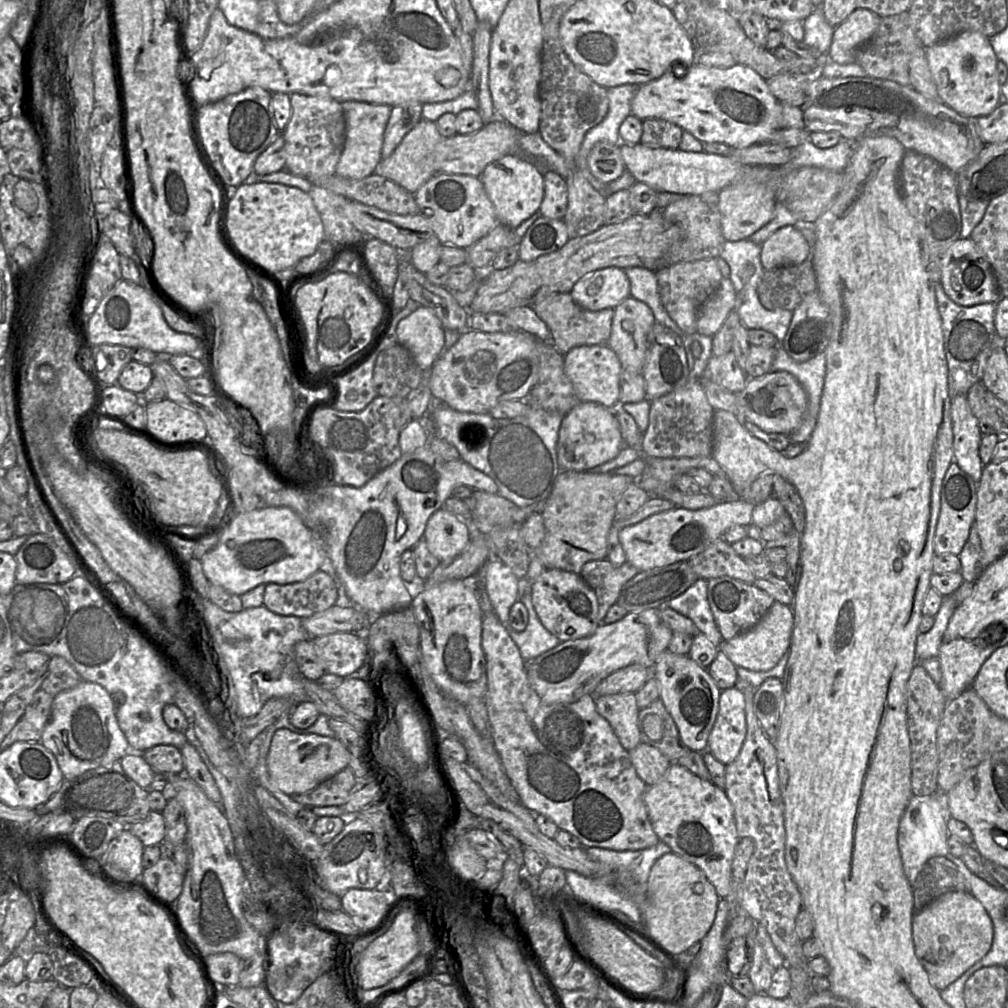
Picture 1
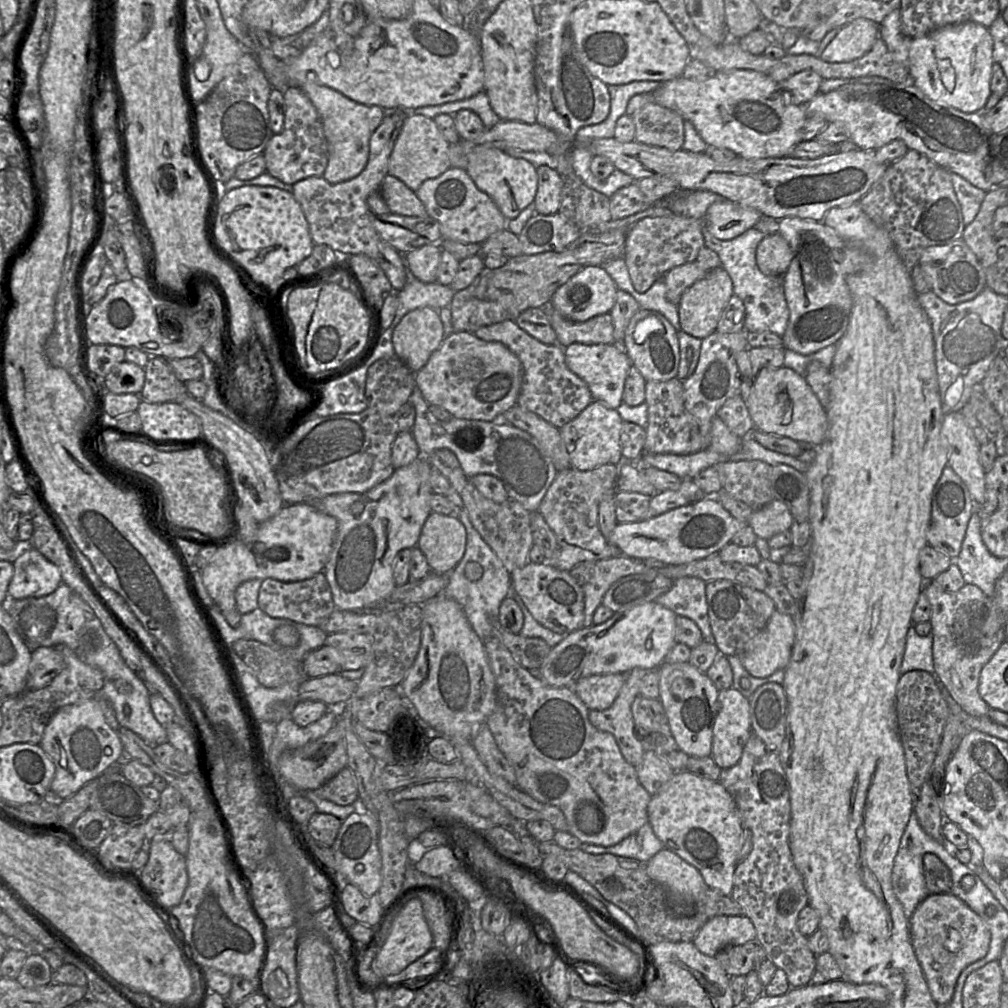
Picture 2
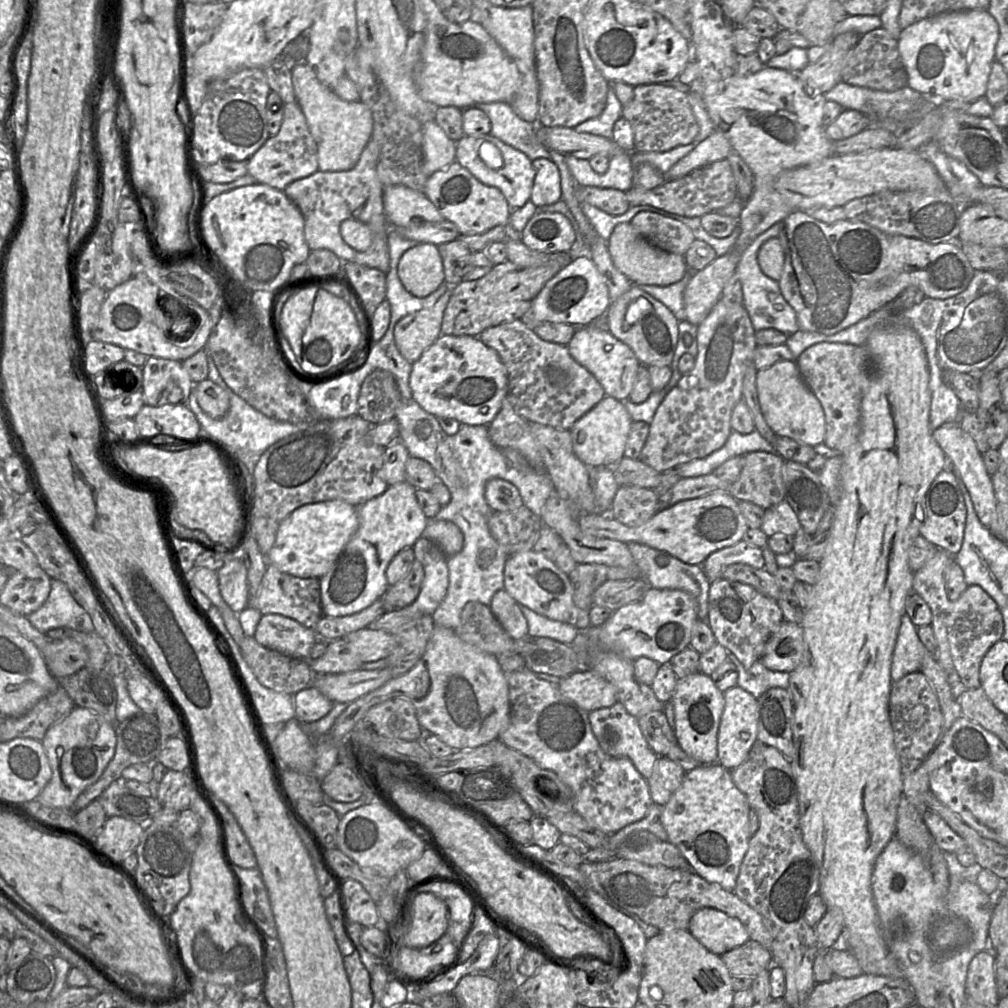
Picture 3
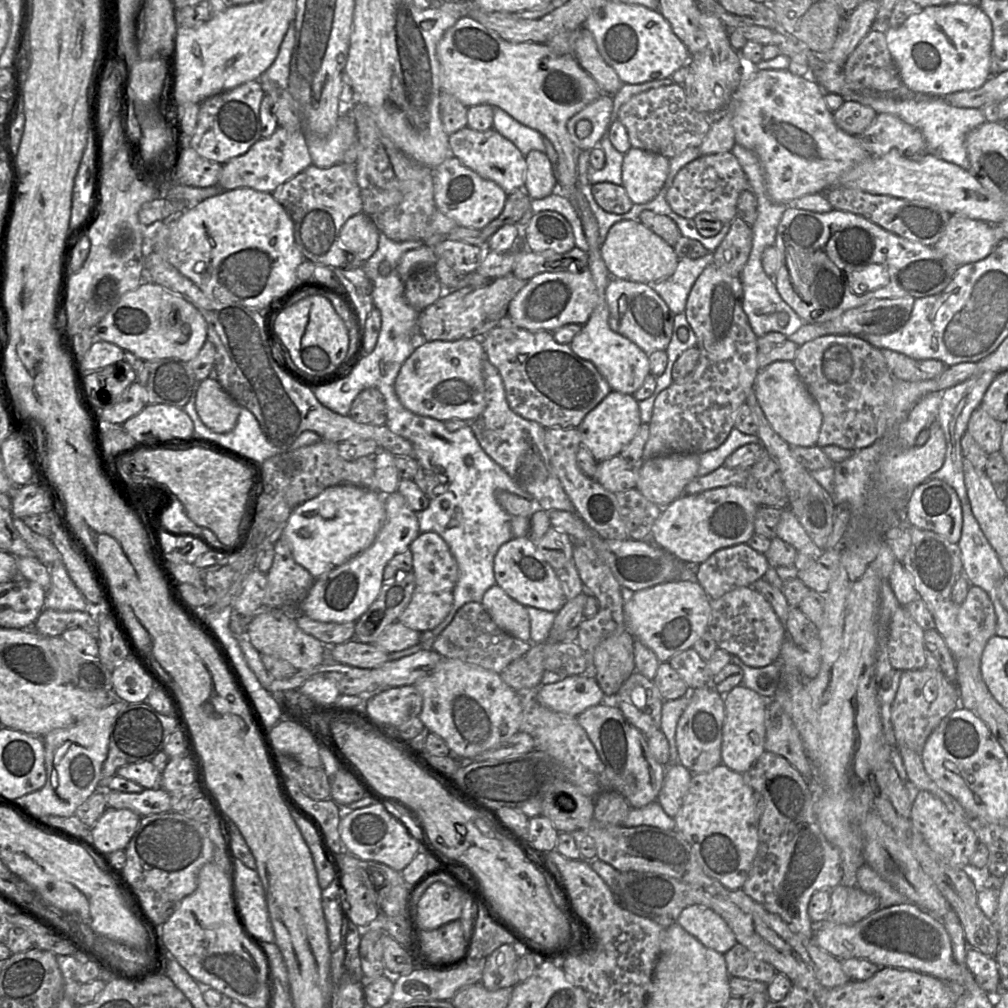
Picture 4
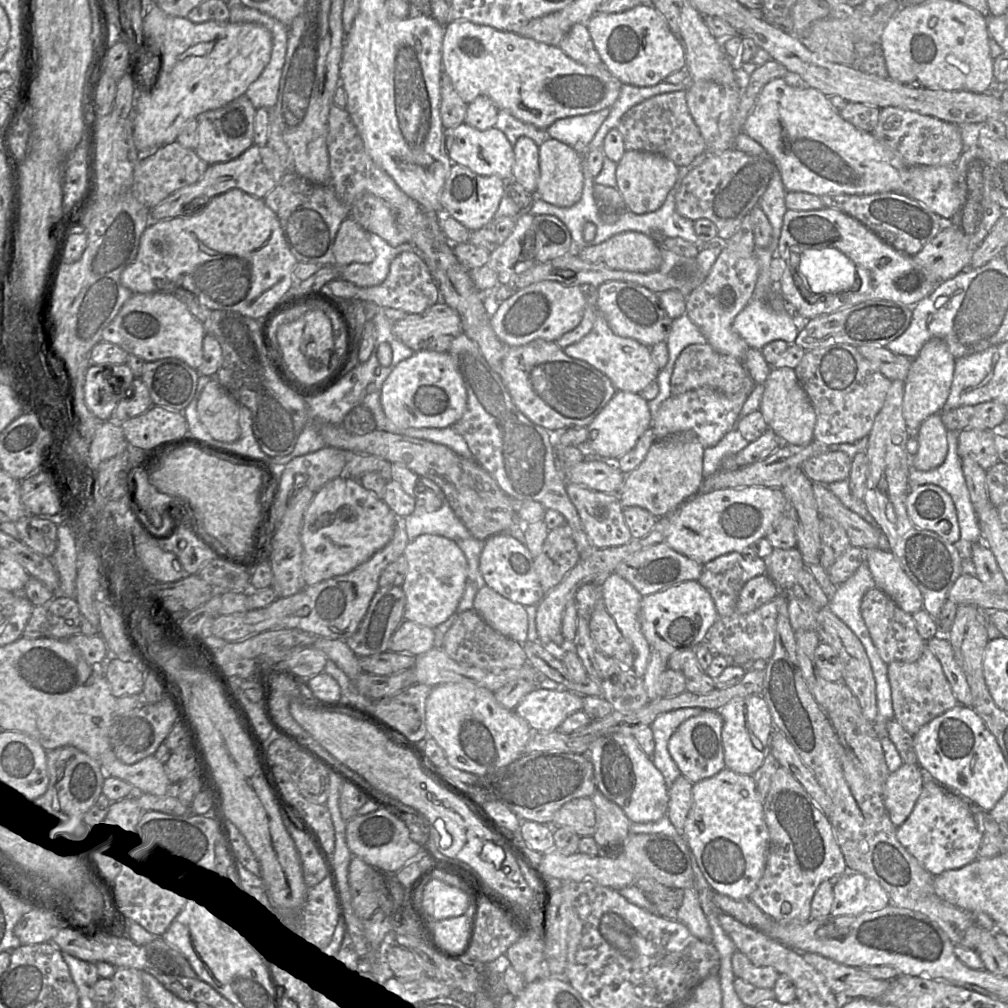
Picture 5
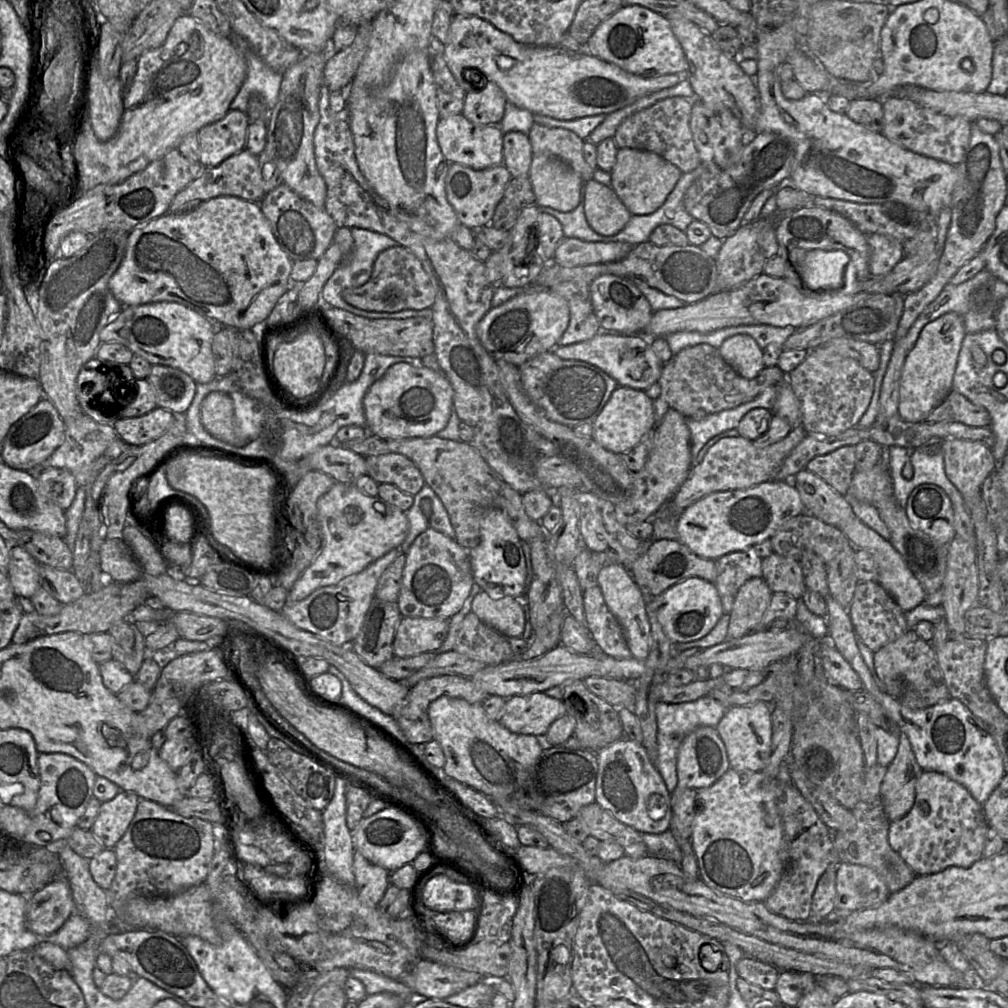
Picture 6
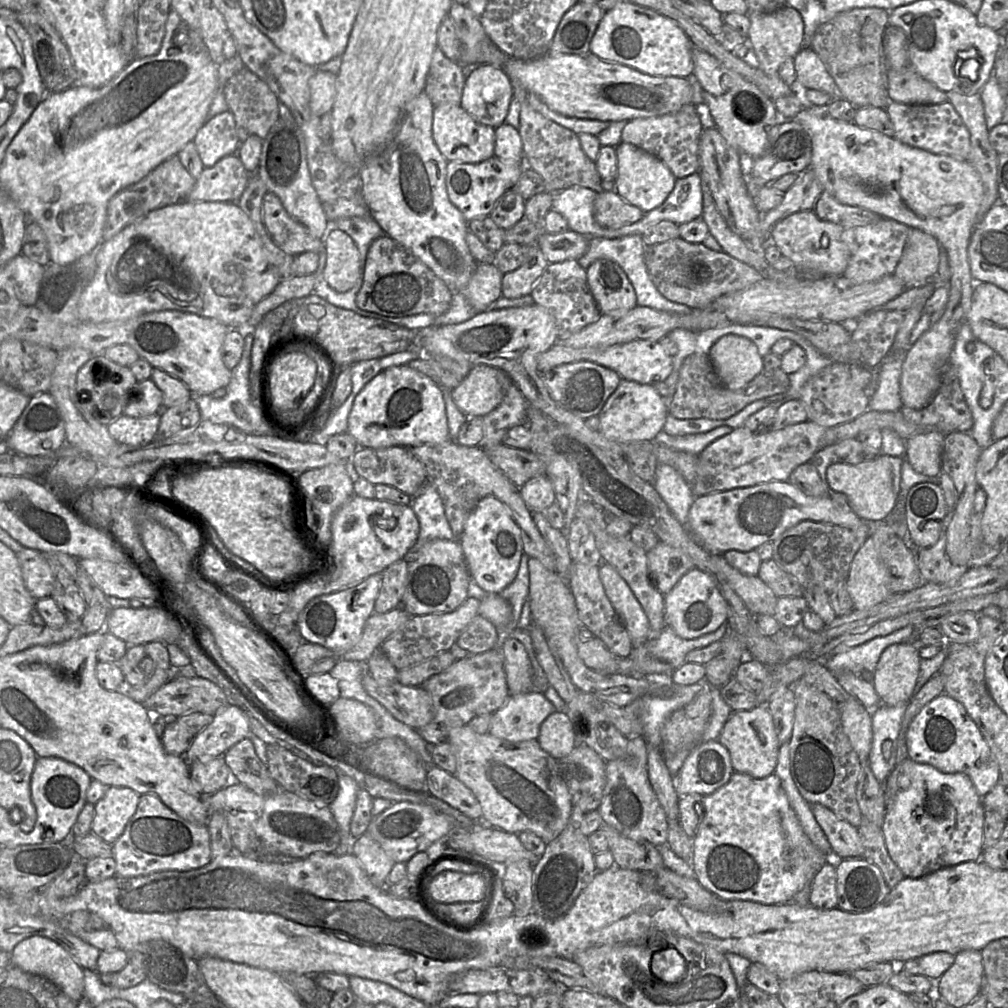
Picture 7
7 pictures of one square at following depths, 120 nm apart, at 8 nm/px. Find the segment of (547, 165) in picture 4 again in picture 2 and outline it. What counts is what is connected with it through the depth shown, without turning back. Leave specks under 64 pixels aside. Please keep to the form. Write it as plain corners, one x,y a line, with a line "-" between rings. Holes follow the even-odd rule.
549,166
537,168
538,188
533,206
538,214
559,212
562,200
562,179
556,169

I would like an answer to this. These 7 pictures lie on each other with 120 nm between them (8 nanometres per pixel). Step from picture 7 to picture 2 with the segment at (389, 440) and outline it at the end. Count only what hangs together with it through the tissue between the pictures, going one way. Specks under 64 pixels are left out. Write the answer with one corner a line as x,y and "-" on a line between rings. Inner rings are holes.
461,331
453,332
441,343
430,356
429,360
418,372
415,373
415,385
420,390
423,398
429,405
437,405
447,410
454,418
467,419
467,420
481,420
491,422
495,419
500,419
501,414
514,406
520,390
522,379
522,366
518,357
504,344
496,341
484,341
477,338
474,333

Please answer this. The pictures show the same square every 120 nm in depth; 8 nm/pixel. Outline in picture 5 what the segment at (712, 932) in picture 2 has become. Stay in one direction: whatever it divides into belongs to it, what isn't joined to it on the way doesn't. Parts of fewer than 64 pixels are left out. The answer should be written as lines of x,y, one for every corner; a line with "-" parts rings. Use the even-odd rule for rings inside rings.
693,886
683,889
683,901
677,910
676,919
685,924
697,938
704,942
712,942
712,931
708,919

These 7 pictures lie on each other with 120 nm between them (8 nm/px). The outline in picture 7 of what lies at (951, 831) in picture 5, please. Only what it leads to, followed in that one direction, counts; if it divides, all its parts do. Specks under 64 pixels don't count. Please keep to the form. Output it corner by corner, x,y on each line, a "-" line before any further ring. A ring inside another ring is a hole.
908,758
899,764
898,792
886,807
882,831
887,851
909,878
980,860
984,815
982,797
966,774
943,773

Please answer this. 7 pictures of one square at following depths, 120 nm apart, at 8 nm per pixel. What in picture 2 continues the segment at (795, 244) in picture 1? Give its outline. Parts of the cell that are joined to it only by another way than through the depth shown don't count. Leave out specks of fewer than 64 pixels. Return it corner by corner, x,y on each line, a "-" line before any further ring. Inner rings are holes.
778,232
766,235
756,248
756,263
766,276
782,277
793,258
788,242

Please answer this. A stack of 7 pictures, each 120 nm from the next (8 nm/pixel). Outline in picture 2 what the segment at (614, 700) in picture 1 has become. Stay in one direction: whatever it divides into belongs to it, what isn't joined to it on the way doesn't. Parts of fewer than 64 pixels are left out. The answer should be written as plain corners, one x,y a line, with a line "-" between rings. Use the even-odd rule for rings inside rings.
642,668
629,671
613,704
605,710
589,711
592,725
601,731
611,733
622,755
633,766
640,764
646,748
635,733
631,705
640,693
642,680
647,672

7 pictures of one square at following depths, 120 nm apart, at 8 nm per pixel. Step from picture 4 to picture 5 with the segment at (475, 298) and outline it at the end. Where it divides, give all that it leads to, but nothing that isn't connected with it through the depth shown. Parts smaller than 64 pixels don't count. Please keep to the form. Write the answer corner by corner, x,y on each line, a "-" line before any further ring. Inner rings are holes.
441,300
419,314
407,314
393,323
392,333
397,340
414,352
448,352
451,342
463,333
459,314

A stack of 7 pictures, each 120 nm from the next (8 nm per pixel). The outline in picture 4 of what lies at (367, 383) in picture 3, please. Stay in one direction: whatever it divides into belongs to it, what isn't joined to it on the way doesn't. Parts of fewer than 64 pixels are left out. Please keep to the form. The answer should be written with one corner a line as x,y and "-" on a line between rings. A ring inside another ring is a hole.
367,388
354,399
349,415
357,423
383,426
387,420
384,396
376,388

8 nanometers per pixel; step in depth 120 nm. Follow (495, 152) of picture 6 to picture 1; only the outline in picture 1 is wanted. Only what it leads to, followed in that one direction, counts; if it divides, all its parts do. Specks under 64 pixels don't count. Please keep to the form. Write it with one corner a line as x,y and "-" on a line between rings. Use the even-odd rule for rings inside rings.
514,155
490,163
482,172
480,180
495,208
498,223
512,229
539,211
544,196
544,179
533,165

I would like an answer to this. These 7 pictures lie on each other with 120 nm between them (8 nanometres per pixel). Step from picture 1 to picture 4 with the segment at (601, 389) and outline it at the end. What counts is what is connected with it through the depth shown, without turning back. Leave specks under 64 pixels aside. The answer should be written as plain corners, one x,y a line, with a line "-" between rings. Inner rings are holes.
599,258
591,260
589,270
596,286
598,302
588,321
581,327
569,346
579,358
594,365
612,391
633,395
642,386
646,376
650,374
649,354
610,328
605,290
612,277
604,261

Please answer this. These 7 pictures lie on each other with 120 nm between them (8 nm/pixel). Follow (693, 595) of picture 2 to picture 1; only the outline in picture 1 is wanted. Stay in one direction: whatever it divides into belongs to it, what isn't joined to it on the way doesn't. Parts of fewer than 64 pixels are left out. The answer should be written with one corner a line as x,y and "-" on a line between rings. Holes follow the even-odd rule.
698,578
683,594
670,600
666,606
689,618
699,633
704,634
717,648
720,647
723,639
707,599
707,580

